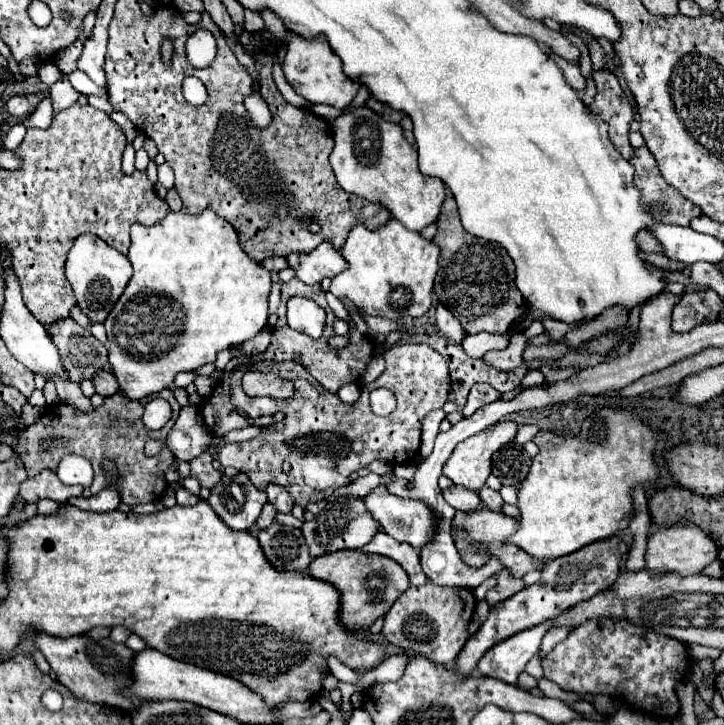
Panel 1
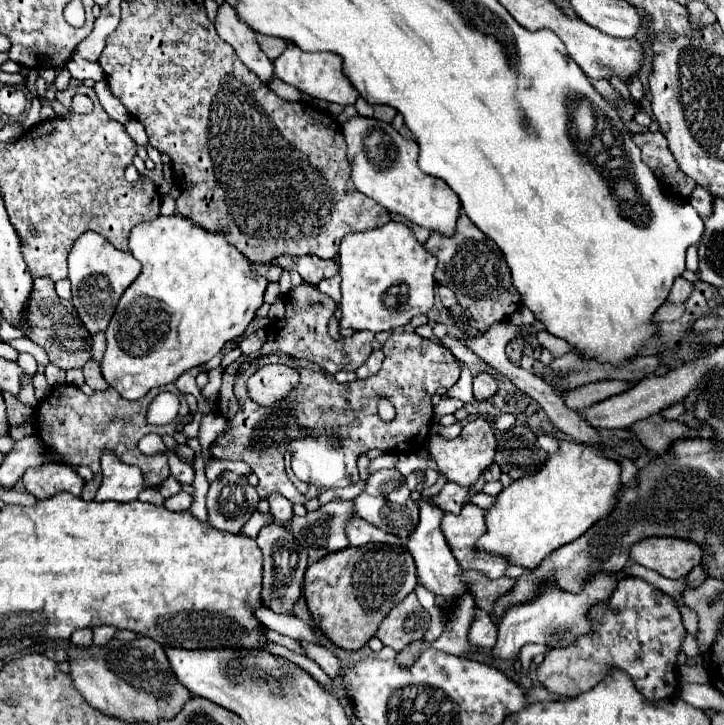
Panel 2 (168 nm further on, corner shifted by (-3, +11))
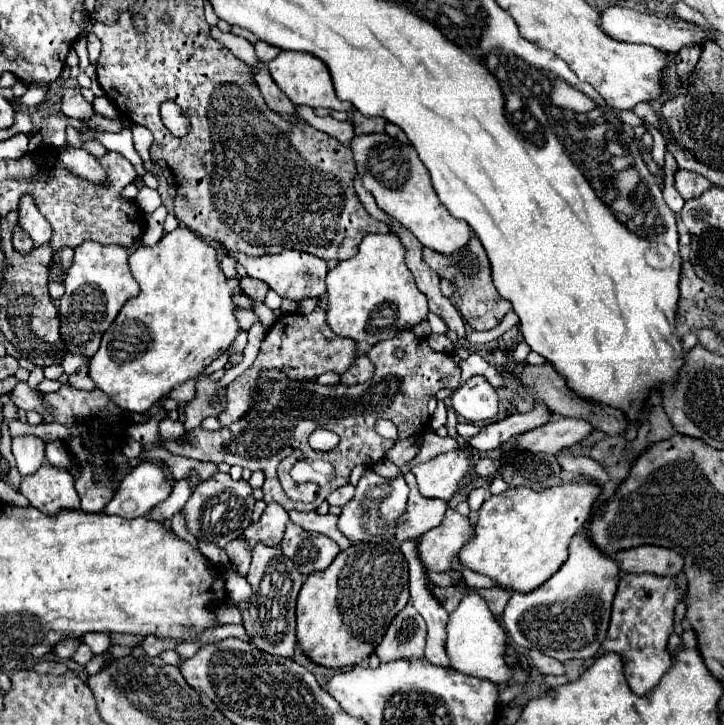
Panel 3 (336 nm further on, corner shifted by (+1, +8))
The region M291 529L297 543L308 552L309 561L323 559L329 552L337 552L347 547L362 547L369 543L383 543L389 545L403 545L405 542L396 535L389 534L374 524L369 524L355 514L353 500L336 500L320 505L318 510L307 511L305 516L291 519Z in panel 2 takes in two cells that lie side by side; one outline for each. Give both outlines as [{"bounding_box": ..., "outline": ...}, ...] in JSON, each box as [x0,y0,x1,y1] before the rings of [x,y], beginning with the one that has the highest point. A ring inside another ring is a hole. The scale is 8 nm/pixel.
[{"bounding_box":[291,500,357,561],"outline":[[[336,500],[320,505],[318,510],[307,511],[305,516],[291,519],[291,529],[297,543],[308,552],[309,561],[323,559],[329,552],[337,552],[349,547],[350,539],[346,535],[346,528],[350,519],[357,517],[353,500]]]},{"bounding_box":[346,517,405,547],"outline":[[[355,517],[349,520],[346,535],[350,539],[349,547],[362,547],[369,543],[403,545],[405,542],[396,535],[389,534],[367,520]]]}]

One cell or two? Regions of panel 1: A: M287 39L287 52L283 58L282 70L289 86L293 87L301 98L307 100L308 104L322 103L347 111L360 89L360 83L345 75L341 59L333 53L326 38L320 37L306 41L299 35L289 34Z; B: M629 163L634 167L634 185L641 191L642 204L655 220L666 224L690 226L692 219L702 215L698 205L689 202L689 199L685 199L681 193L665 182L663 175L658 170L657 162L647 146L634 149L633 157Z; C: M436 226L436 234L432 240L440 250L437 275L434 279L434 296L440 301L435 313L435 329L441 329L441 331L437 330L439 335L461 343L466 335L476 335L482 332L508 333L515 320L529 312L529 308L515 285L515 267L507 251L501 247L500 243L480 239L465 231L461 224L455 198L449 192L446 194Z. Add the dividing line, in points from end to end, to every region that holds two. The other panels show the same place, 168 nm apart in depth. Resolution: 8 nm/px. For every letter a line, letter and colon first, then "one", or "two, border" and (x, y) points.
A: one
B: one
C: two, border (439, 302), (452, 313), (466, 334)

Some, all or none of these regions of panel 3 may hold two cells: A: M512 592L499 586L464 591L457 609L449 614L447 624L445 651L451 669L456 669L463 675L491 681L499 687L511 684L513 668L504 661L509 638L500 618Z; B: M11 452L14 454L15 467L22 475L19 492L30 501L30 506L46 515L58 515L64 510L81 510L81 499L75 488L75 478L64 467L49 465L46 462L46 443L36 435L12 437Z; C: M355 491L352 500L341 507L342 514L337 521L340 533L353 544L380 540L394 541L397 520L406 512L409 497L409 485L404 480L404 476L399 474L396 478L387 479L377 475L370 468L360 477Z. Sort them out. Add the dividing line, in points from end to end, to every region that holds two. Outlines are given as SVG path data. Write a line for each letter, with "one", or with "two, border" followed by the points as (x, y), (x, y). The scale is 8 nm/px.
A: two, border (478, 590), (477, 592), (485, 600), (489, 610), (499, 619)
B: two, border (45, 461), (36, 470), (22, 477)
C: one

